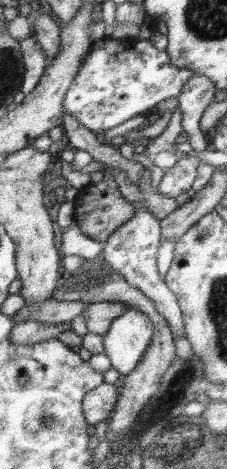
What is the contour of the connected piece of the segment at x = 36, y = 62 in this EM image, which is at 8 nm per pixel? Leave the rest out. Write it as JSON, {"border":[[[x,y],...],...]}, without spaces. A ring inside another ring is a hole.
{"border":[[[33,34],[21,42],[21,51],[24,51],[25,62],[24,83],[21,91],[27,95],[39,85],[49,58],[44,54]]]}

